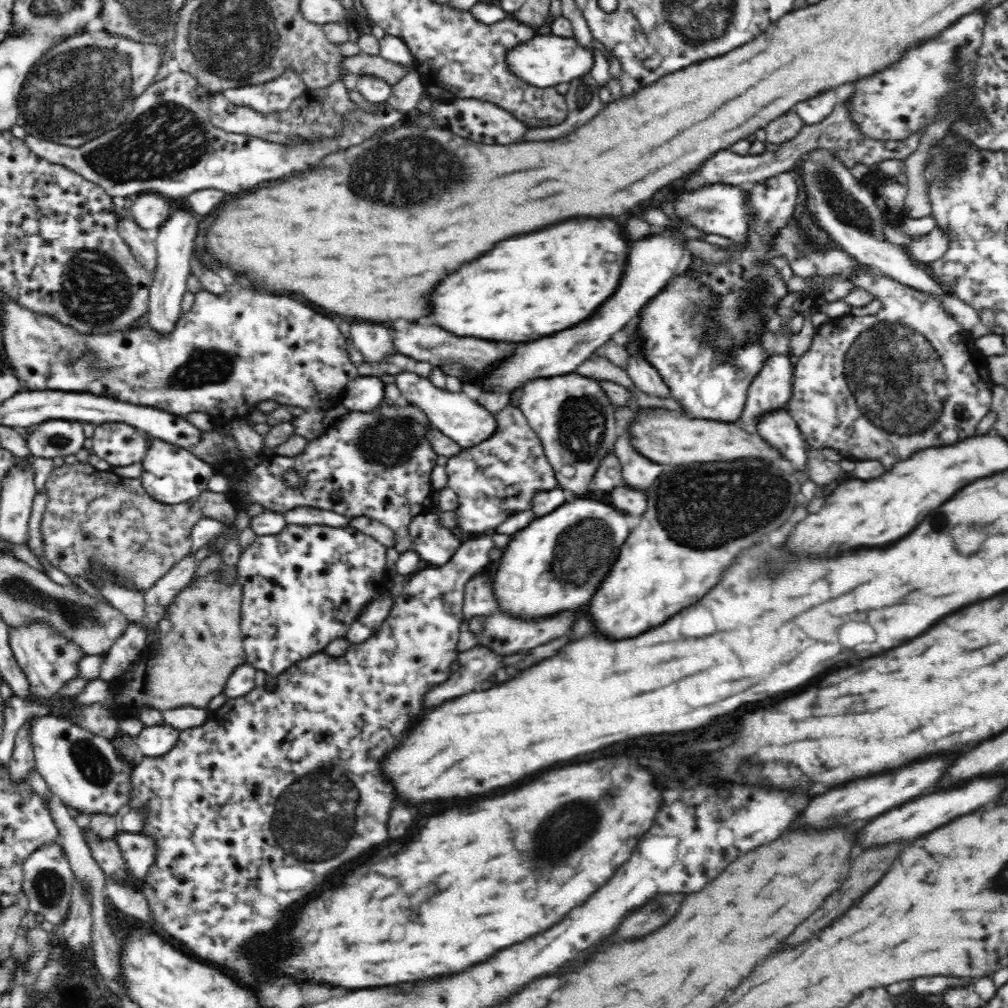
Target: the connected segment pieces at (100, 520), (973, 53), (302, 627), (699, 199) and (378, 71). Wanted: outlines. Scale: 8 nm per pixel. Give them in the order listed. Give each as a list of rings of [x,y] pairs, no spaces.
[[[82,461],[54,467],[45,482],[45,492],[47,502],[41,531],[46,560],[70,576],[86,577],[88,566],[100,566],[120,575],[123,586],[144,592],[190,554],[192,527],[203,517],[197,498],[165,505],[148,495],[141,477],[121,478],[109,468],[101,471]]]
[[[979,9],[961,16],[936,37],[920,42],[916,48],[904,50],[904,58],[900,58],[894,68],[877,71],[874,76],[856,82],[848,113],[852,115],[858,131],[878,140],[904,140],[908,134],[924,128],[948,108],[946,102],[938,106],[938,100],[942,100],[948,90],[956,92],[962,86],[975,84],[986,13],[986,10]]]
[[[287,524],[280,534],[268,536],[256,536],[254,542],[244,549],[240,560],[237,564],[238,579],[241,584],[242,598],[241,608],[241,631],[243,634],[243,647],[247,656],[248,664],[252,665],[257,672],[264,672],[267,675],[267,684],[275,686],[275,678],[285,672],[295,662],[303,661],[305,658],[323,651],[330,642],[336,639],[345,638],[346,633],[350,630],[352,623],[359,617],[359,614],[373,599],[378,597],[376,587],[381,582],[386,582],[391,574],[387,568],[387,551],[378,540],[363,534],[356,527],[331,527],[320,525],[292,525]]]
[[[728,183],[704,184],[695,190],[680,192],[672,198],[672,209],[676,216],[690,221],[700,231],[725,236],[733,242],[744,242],[748,238],[748,192],[741,186]]]
[[[362,53],[354,58],[346,57],[342,61],[342,70],[347,70],[359,77],[376,76],[376,78],[384,80],[390,87],[396,86],[406,74],[404,65],[394,63],[388,54],[373,56]]]

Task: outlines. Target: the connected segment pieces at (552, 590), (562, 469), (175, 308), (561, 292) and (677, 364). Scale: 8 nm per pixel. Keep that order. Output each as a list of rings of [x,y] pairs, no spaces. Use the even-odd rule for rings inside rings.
[[[568,500],[554,512],[528,524],[506,547],[494,576],[499,608],[524,620],[590,606],[592,594],[610,572],[630,528],[624,514],[596,500]]]
[[[572,373],[534,380],[521,390],[522,394],[514,404],[541,440],[547,461],[556,472],[559,487],[565,488],[566,492],[582,494],[592,482],[600,460],[610,454],[610,446],[615,444],[620,432],[608,396],[598,380]],[[588,450],[590,456],[586,456]]]
[[[174,210],[172,216],[168,216],[157,233],[153,234],[157,252],[157,266],[152,274],[153,281],[149,286],[149,311],[146,325],[159,336],[168,338],[174,329],[180,316],[180,304],[182,296],[186,294],[186,280],[190,276],[192,252],[194,252],[194,240],[196,240],[196,220],[194,214],[184,210]]]
[[[570,220],[534,234],[504,240],[498,242],[494,250],[470,264],[464,264],[458,272],[450,274],[436,286],[430,296],[432,316],[438,318],[444,330],[458,336],[502,342],[538,340],[566,330],[568,326],[576,326],[580,318],[588,318],[588,314],[592,314],[592,310],[596,310],[596,306],[616,290],[616,278],[620,278],[620,268],[624,270],[627,254],[622,228],[612,220]]]
[[[684,274],[666,292],[654,296],[652,304],[640,316],[640,330],[646,338],[643,354],[661,374],[671,396],[682,406],[682,412],[695,419],[735,423],[742,416],[748,387],[764,365],[762,344],[756,342],[724,353],[700,341],[708,330],[704,314],[712,306],[710,298],[712,293],[706,285]]]

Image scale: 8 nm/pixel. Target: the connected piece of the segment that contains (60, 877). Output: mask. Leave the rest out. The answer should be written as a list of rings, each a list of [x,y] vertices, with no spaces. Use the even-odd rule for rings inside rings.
[[[58,842],[40,847],[33,852],[23,864],[23,881],[21,890],[28,899],[28,908],[35,914],[44,915],[45,920],[55,926],[61,924],[68,916],[72,902],[75,880],[68,858],[64,857],[63,849]]]

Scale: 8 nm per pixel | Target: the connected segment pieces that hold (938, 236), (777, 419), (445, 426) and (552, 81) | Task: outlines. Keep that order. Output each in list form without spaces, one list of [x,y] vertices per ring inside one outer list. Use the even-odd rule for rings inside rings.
[[[934,227],[928,234],[915,238],[908,244],[910,258],[928,264],[942,258],[946,250],[948,250],[948,236],[938,227]]]
[[[787,410],[762,412],[756,418],[755,428],[768,444],[781,452],[783,460],[788,460],[794,470],[806,470],[806,450],[809,445],[802,436],[798,423]]]
[[[405,370],[395,375],[395,384],[407,402],[411,402],[413,406],[417,406],[425,413],[429,424],[434,429],[438,429],[462,448],[477,445],[496,432],[495,415],[478,401],[470,399],[464,392],[438,390],[438,388],[434,388],[433,384],[430,384],[430,379]]]
[[[556,35],[534,36],[524,44],[519,44],[508,54],[508,65],[512,73],[518,78],[530,83],[532,87],[544,89],[556,87],[557,85],[580,80],[588,74],[592,74],[594,68],[594,48],[582,46],[573,36],[572,38],[562,38]]]

